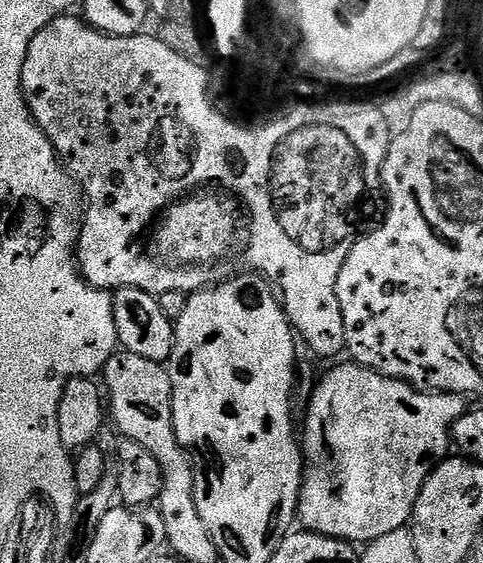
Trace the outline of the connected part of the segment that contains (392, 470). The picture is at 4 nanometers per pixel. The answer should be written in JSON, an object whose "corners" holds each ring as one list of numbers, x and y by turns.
{"corners":[[346,362,333,368,317,384,313,397,309,400,309,409,305,412,305,436,303,432,303,455,305,457,305,479,301,482,301,497,297,503,297,520,300,527,307,532,318,532,321,536,333,536,336,540,350,542,368,542,383,538,383,534,391,534,395,530,406,527,412,521,415,502,423,490,423,482,427,482,430,472,438,463,450,455,451,433,453,423,467,411,466,397,455,392,434,392,422,390,405,380,396,380,384,376,373,368,364,368,362,364]]}

